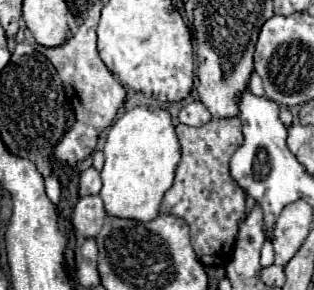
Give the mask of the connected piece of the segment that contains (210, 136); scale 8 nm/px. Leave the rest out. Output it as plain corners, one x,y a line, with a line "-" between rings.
210,119
202,127
178,123
176,133
182,145
182,159
176,169
174,185
162,199
160,211
182,217
188,223
192,249
204,265
224,267
230,261
238,227
246,217
246,195
228,171
228,161
244,139
242,119

